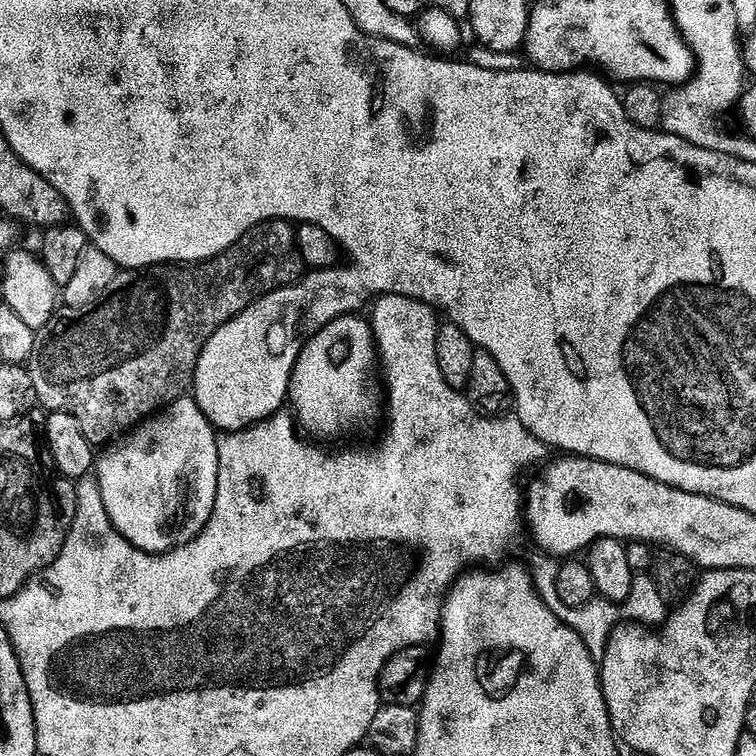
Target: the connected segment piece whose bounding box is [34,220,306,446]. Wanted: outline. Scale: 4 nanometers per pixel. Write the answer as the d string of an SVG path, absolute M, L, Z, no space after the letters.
M274 220L267 224L259 224L258 227L251 228L238 244L223 252L221 256L205 260L195 266L153 266L141 272L136 270L117 271L114 282L110 282L110 286L106 286L106 290L102 294L100 308L96 308L96 312L92 312L92 316L84 316L84 320L64 320L64 324L60 324L60 328L56 328L56 340L52 340L52 344L48 344L48 352L44 352L44 356L40 356L40 368L36 368L34 390L37 401L43 407L45 404L49 413L68 412L73 415L81 424L82 434L93 446L111 445L131 432L137 424L141 424L149 416L154 416L163 408L168 408L174 402L185 399L193 391L198 358L202 354L206 342L210 342L210 338L214 338L218 329L226 326L226 322L238 318L238 314L245 312L251 304L261 300L266 294L270 294L278 288L291 288L305 275L305 272L306 265L302 263L300 255L296 251L296 235L293 225L287 220Z

